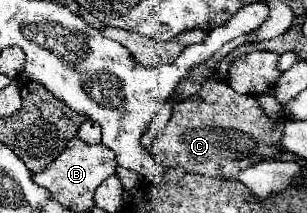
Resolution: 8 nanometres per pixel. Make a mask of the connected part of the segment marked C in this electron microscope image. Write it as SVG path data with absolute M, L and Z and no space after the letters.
M208 78L196 96L190 96L174 106L172 118L168 126L154 140L150 154L166 168L182 168L184 172L190 174L204 174L204 176L228 180L228 178L236 178L242 170L258 164L260 160L276 160L276 154L284 152L278 146L284 136L284 126L286 126L286 118L270 120L270 116L262 110L256 96L236 94L234 90L230 90L226 82L218 78Z

